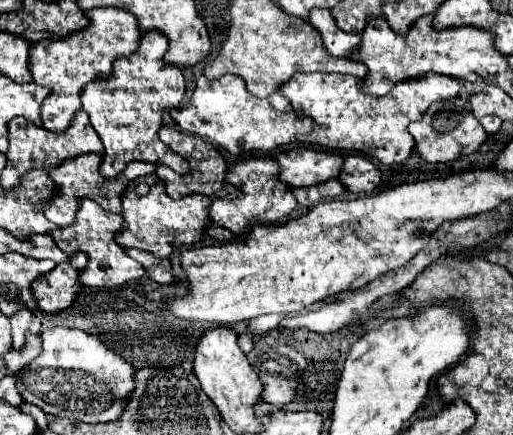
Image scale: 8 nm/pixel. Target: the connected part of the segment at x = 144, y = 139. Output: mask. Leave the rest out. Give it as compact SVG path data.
M152 30L142 36L140 48L134 54L114 62L112 78L90 82L82 90L84 112L90 116L90 122L104 144L104 156L100 164L100 174L104 178L120 176L120 172L124 172L126 164L132 160L168 166L178 174L188 172L188 162L158 138L164 110L178 106L186 88L180 68L164 62L166 48L166 36Z

